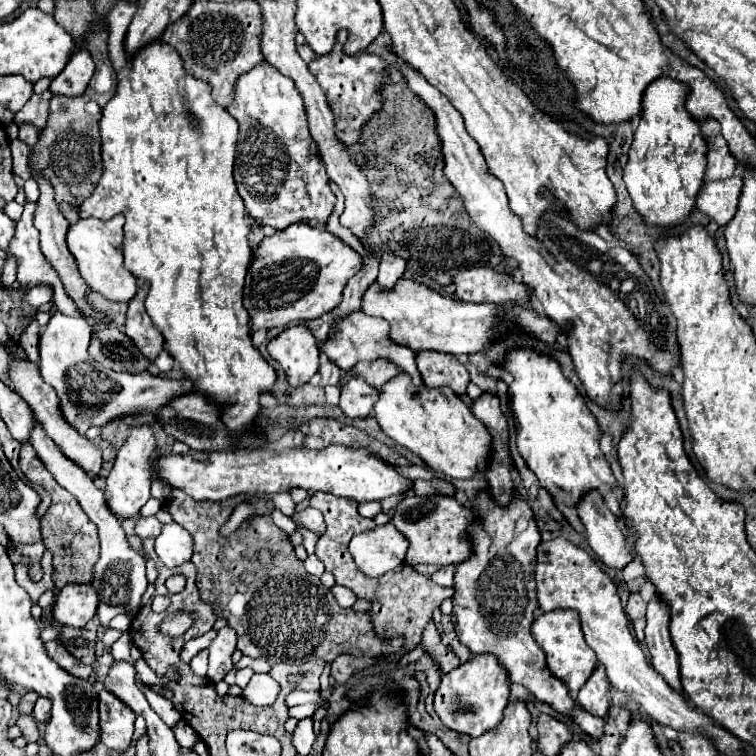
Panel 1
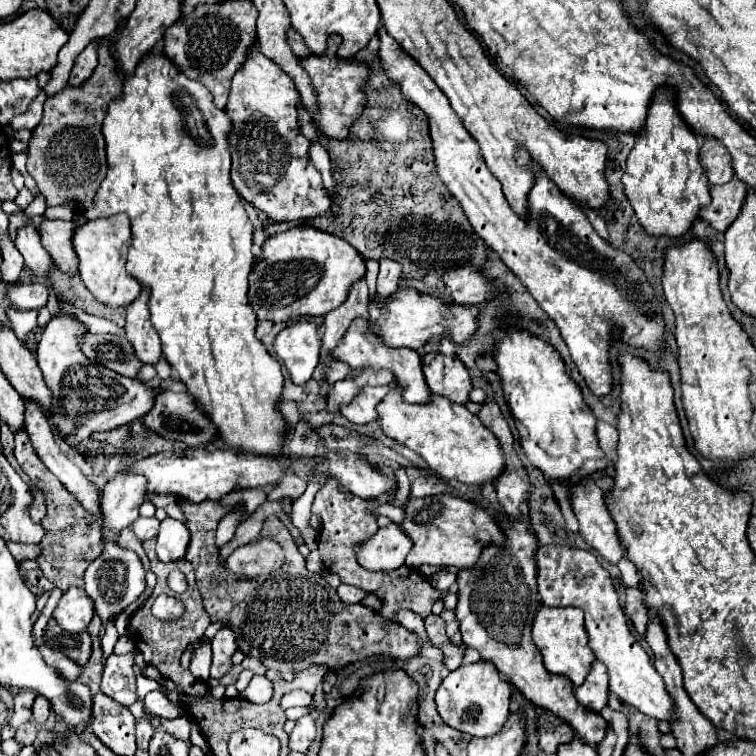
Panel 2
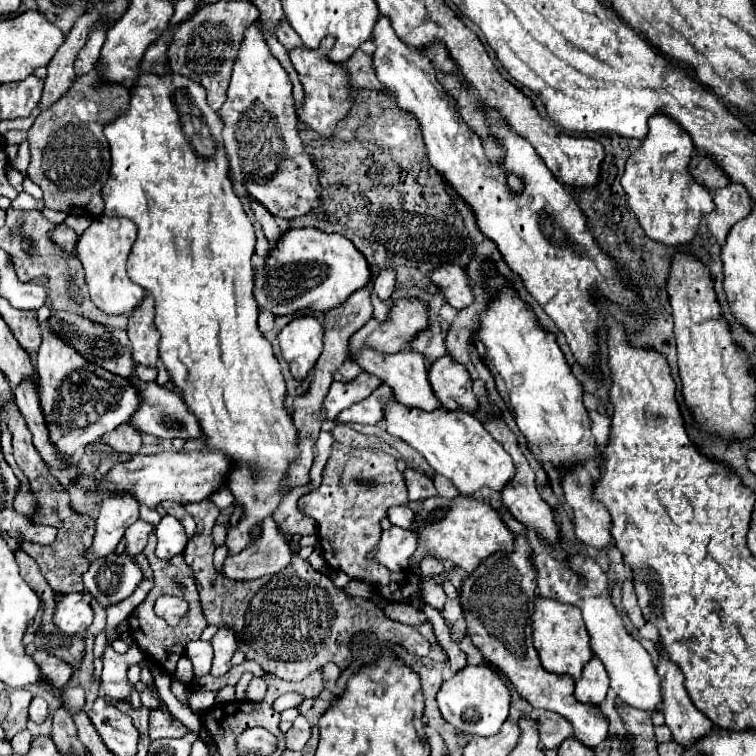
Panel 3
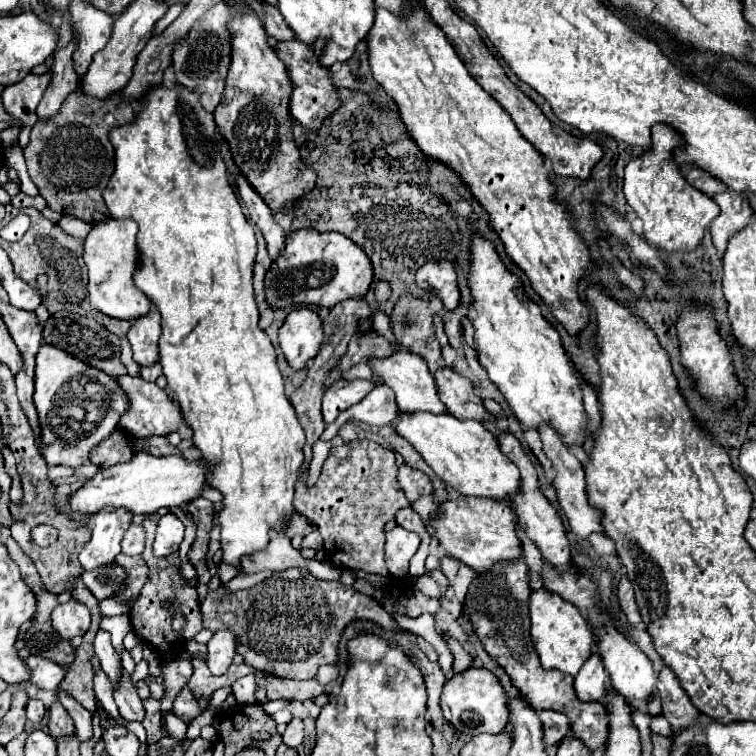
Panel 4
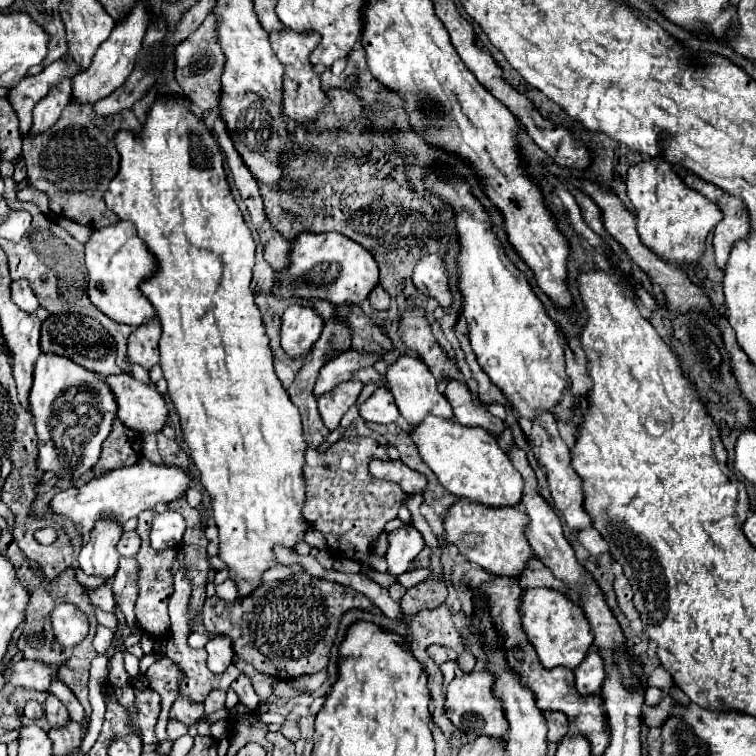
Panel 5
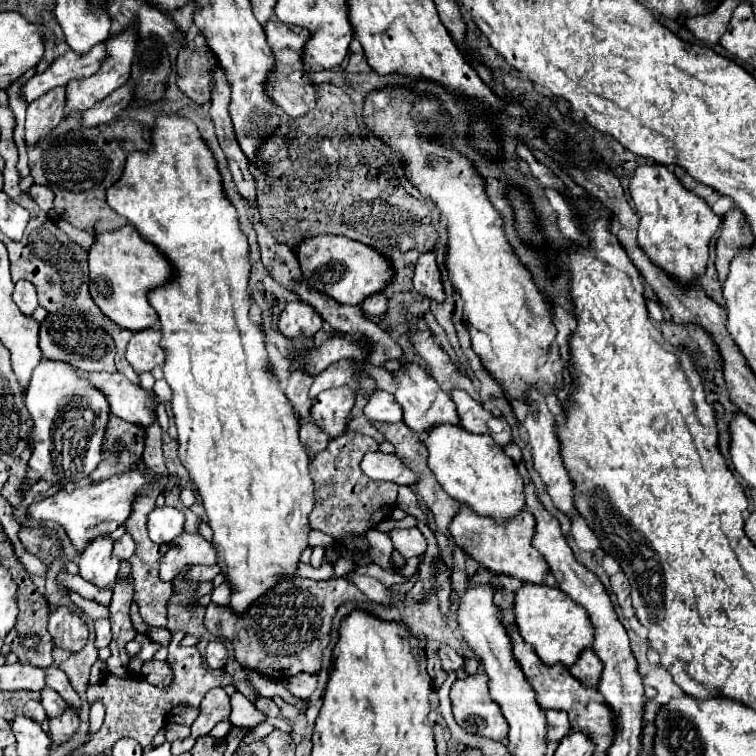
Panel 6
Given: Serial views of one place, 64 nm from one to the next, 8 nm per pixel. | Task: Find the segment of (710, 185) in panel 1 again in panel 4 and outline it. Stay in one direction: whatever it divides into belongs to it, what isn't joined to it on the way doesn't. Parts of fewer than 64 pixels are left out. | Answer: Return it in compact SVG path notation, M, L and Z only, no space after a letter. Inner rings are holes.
M726 190L722 194L716 194L714 200L720 206L720 214L710 224L710 234L718 252L724 254L722 250L726 250L730 236L736 230L742 230L752 220L754 210L750 210L750 202L746 202L746 194L738 194L736 190Z

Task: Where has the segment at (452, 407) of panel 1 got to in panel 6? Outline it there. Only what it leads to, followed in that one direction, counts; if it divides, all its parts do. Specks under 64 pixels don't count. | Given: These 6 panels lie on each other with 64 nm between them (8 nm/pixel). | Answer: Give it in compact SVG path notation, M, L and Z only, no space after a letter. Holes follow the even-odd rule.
M442 424L428 430L422 444L428 450L428 468L452 498L468 504L478 514L496 520L514 518L524 508L524 480L518 474L514 460L504 454L494 438L472 434L462 426Z

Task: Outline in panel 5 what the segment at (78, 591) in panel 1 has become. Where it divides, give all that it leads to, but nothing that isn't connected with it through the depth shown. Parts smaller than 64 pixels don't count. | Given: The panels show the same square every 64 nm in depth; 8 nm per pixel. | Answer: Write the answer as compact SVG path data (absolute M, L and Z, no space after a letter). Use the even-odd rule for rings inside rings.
M58 604L52 610L52 630L64 648L72 648L88 634L88 616L72 604Z

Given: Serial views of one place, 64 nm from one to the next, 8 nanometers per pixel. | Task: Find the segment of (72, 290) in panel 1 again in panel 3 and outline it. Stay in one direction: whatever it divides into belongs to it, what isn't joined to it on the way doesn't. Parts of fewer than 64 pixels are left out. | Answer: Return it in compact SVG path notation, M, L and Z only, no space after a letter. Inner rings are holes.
M58 224L58 226L54 226L54 228L50 230L50 240L52 240L54 244L58 244L66 254L74 254L78 234L76 234L72 228L68 228L66 224Z

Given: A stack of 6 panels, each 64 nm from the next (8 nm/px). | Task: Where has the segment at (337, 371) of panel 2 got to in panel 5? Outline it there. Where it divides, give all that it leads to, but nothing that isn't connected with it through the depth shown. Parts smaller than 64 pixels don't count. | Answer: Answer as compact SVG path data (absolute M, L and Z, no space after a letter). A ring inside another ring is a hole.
M370 366L370 368L362 368L362 370L356 370L356 372L354 372L354 378L360 380L360 382L366 382L366 384L376 384L376 382L382 380L384 386L386 386L386 380L376 372L374 366Z

